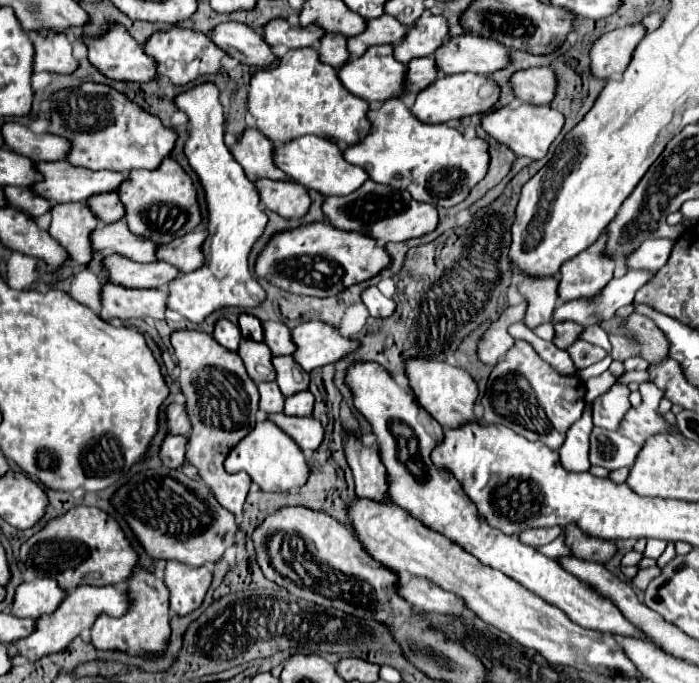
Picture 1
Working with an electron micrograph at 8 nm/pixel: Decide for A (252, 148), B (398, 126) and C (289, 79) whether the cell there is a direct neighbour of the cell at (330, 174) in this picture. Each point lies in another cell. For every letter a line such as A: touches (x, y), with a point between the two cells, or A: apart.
A: touches (277, 166)
B: touches (354, 164)
C: touches (312, 134)

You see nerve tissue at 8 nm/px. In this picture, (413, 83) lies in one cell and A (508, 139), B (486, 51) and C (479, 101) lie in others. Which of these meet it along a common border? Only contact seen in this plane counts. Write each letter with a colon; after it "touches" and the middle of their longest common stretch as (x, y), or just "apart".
A: apart
B: touches (435, 64)
C: touches (428, 85)

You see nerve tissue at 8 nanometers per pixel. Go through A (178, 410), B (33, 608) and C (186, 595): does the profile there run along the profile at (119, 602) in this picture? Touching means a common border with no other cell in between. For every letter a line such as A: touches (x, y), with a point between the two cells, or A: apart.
A: apart
B: touches (54, 609)
C: apart

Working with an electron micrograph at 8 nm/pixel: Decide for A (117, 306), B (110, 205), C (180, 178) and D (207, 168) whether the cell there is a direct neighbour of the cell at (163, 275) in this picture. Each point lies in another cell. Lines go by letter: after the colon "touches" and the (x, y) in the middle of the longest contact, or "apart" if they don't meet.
A: touches (135, 288)
B: apart
C: apart
D: touches (172, 279)

